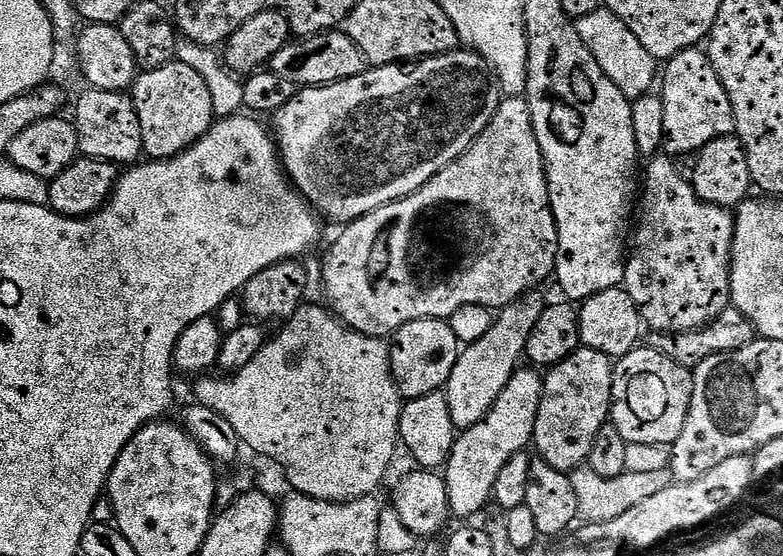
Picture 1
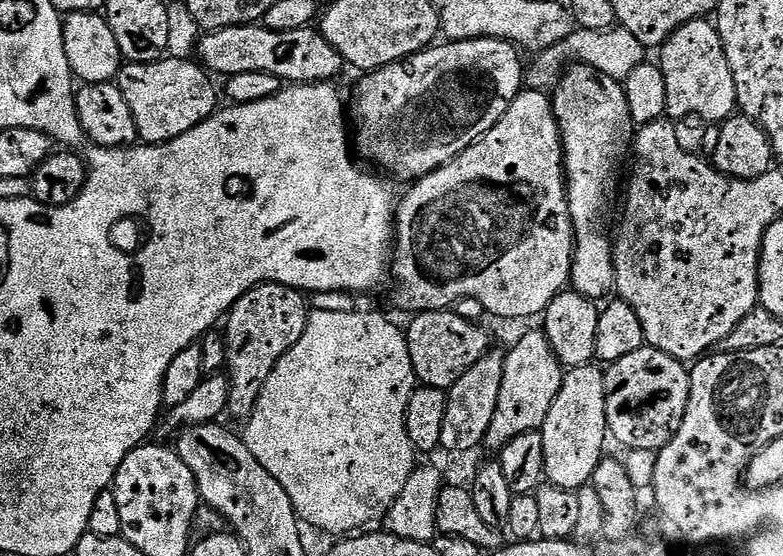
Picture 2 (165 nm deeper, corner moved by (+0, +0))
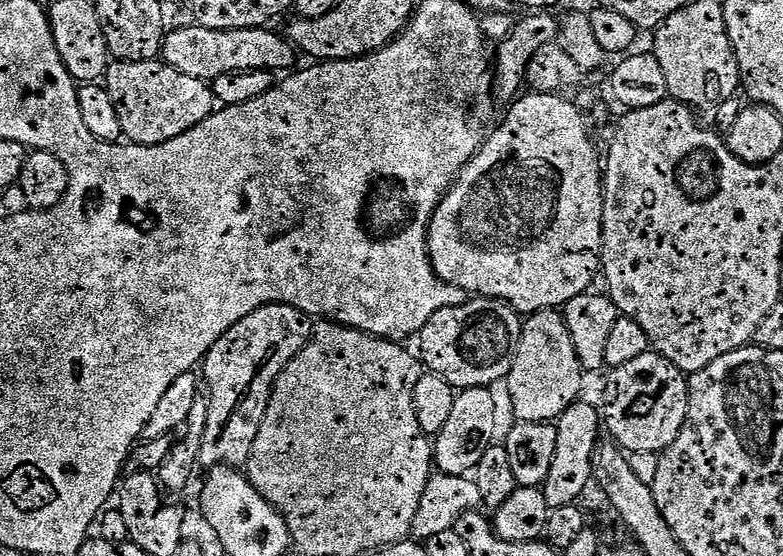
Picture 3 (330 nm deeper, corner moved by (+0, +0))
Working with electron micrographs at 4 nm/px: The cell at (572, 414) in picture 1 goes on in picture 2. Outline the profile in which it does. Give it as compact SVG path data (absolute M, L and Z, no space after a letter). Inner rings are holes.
M590 363L565 371L558 398L554 398L550 414L546 414L546 422L539 429L547 483L575 492L591 481L594 466L598 466L598 462L606 455L604 439L607 441L610 436L606 418L604 372L596 367L595 363Z

